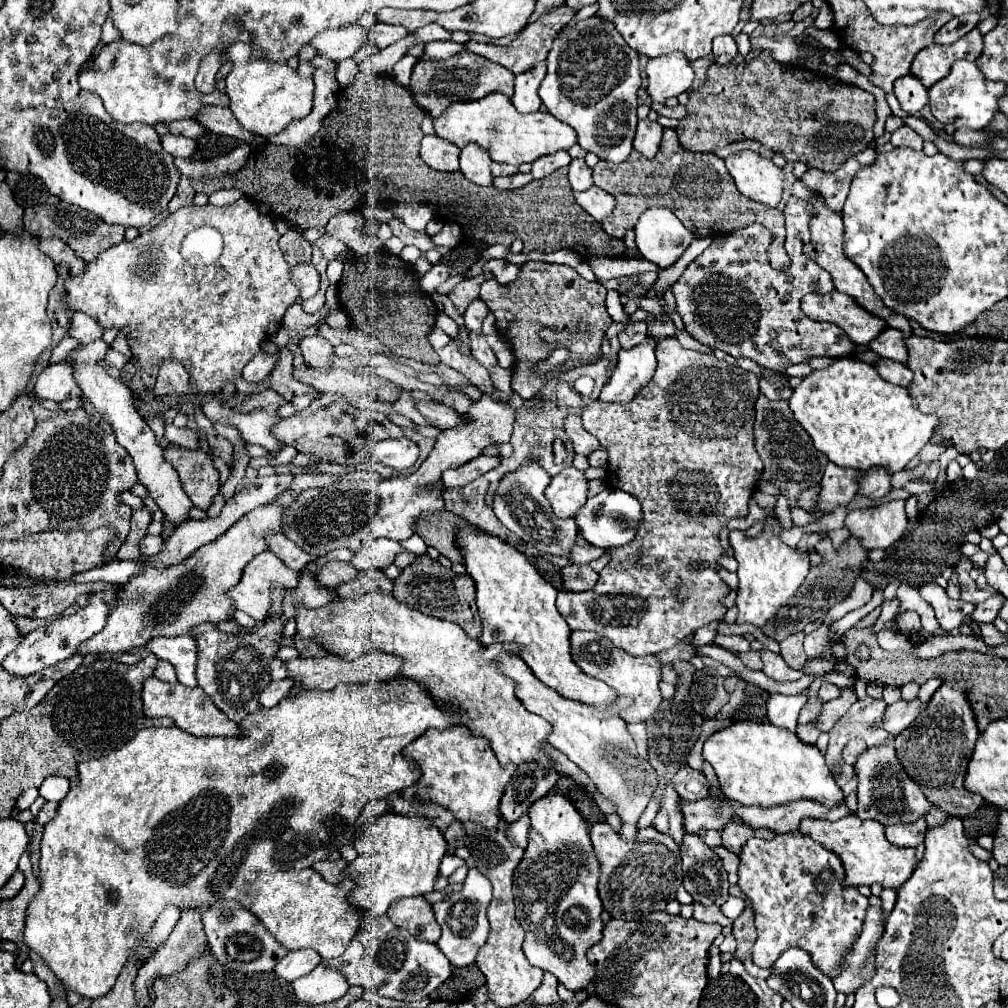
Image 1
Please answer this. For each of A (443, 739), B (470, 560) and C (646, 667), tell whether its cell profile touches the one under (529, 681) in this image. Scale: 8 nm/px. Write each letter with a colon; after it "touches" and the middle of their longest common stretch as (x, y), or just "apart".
A: apart
B: touches (555, 689)
C: touches (625, 707)

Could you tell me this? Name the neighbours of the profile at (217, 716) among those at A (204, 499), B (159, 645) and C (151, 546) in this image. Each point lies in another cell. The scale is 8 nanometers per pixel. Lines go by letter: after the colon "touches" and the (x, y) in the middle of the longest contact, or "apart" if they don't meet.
A: apart
B: touches (186, 685)
C: apart

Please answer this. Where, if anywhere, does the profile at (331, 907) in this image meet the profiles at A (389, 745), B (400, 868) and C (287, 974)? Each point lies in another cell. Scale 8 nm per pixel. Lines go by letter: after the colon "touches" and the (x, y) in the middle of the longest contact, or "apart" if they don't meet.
A: touches (269, 871)
B: touches (350, 894)
C: touches (308, 948)

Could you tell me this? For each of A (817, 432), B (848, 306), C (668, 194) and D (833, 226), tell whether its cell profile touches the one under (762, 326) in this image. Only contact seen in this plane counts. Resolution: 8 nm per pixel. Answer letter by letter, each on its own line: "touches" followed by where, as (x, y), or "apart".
A: touches (841, 357)
B: touches (822, 321)
C: touches (771, 242)
D: touches (823, 268)

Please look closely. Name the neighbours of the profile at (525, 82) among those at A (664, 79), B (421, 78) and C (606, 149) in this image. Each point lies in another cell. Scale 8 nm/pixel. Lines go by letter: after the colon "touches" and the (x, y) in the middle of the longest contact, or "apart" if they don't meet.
A: apart
B: touches (513, 87)
C: touches (541, 81)

